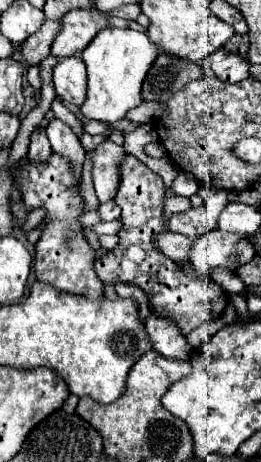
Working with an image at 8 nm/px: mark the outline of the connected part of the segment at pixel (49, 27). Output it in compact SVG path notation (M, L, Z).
M46 19L46 23L22 45L24 59L32 65L40 65L50 55L50 47L54 43L56 33L60 33L60 27L62 27L60 19Z

